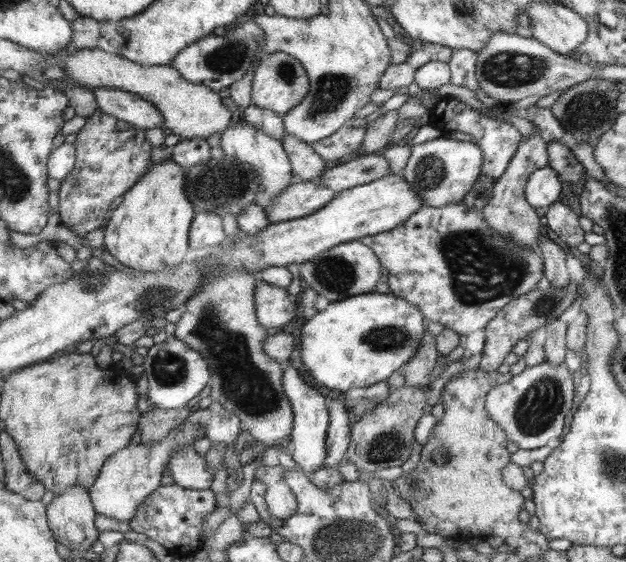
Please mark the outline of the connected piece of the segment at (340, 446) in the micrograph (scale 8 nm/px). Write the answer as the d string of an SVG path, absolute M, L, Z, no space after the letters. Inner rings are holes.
M345 395L327 397L329 425L326 435L326 461L324 468L338 467L350 445L350 415L346 408Z

